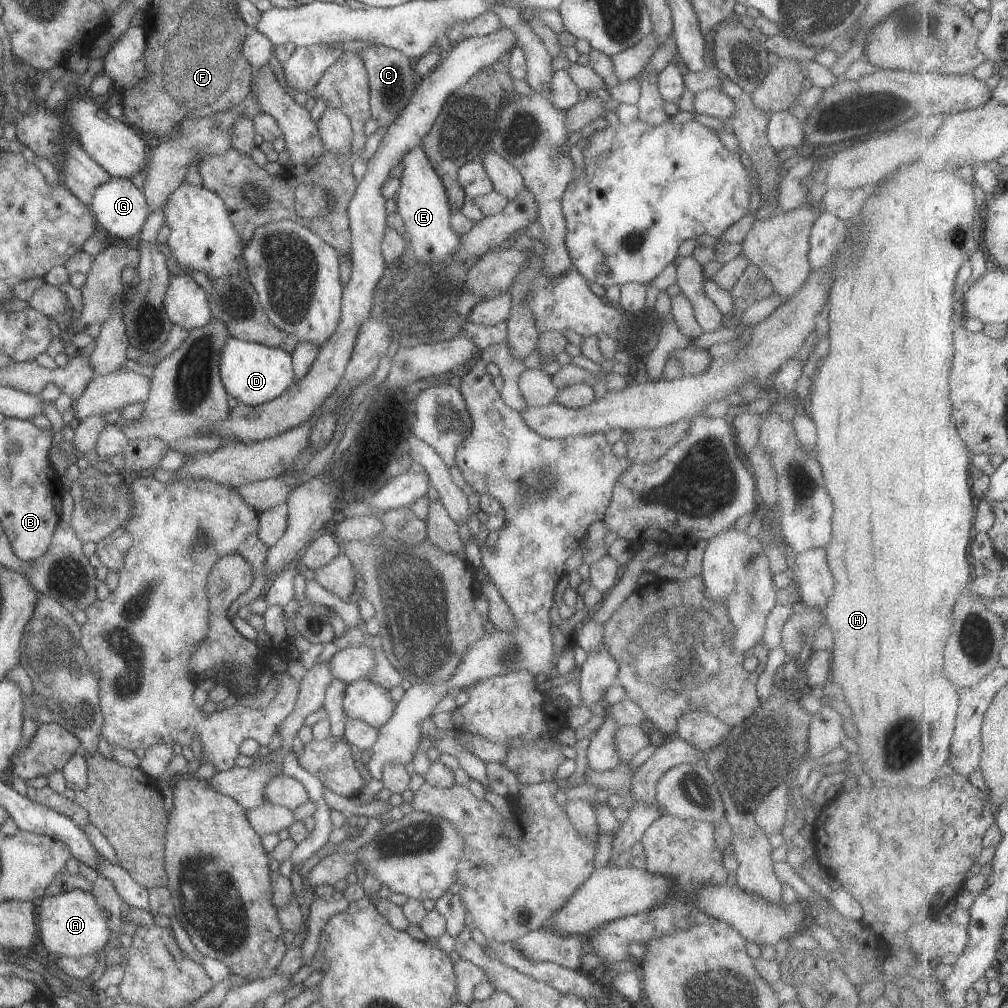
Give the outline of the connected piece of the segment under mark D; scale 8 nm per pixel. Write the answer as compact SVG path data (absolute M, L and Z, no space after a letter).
M229 336L220 350L218 373L226 394L250 407L277 398L294 381L289 353L279 347L268 347Z

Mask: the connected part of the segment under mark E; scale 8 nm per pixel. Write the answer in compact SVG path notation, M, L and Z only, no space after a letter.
M420 145L410 148L401 158L401 176L399 186L392 196L396 204L396 212L403 222L405 234L402 255L391 265L386 265L382 277L374 290L371 318L387 323L390 326L392 343L401 347L433 344L448 341L459 334L463 324L467 322L469 309L479 300L464 287L464 274L469 268L466 263L453 260L452 254L458 245L460 235L449 229L449 216L453 213L445 196L445 189L431 168Z

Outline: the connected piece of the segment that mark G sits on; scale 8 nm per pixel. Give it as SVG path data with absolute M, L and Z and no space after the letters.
M108 177L107 182L100 184L93 191L88 208L95 222L119 243L125 243L132 236L137 235L150 213L143 193L129 179L119 177Z

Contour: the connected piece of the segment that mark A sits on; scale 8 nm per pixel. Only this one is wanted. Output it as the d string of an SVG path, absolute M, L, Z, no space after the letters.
M79 889L53 896L44 895L35 904L35 916L36 934L51 958L97 954L110 933L103 909L96 905L90 892Z

